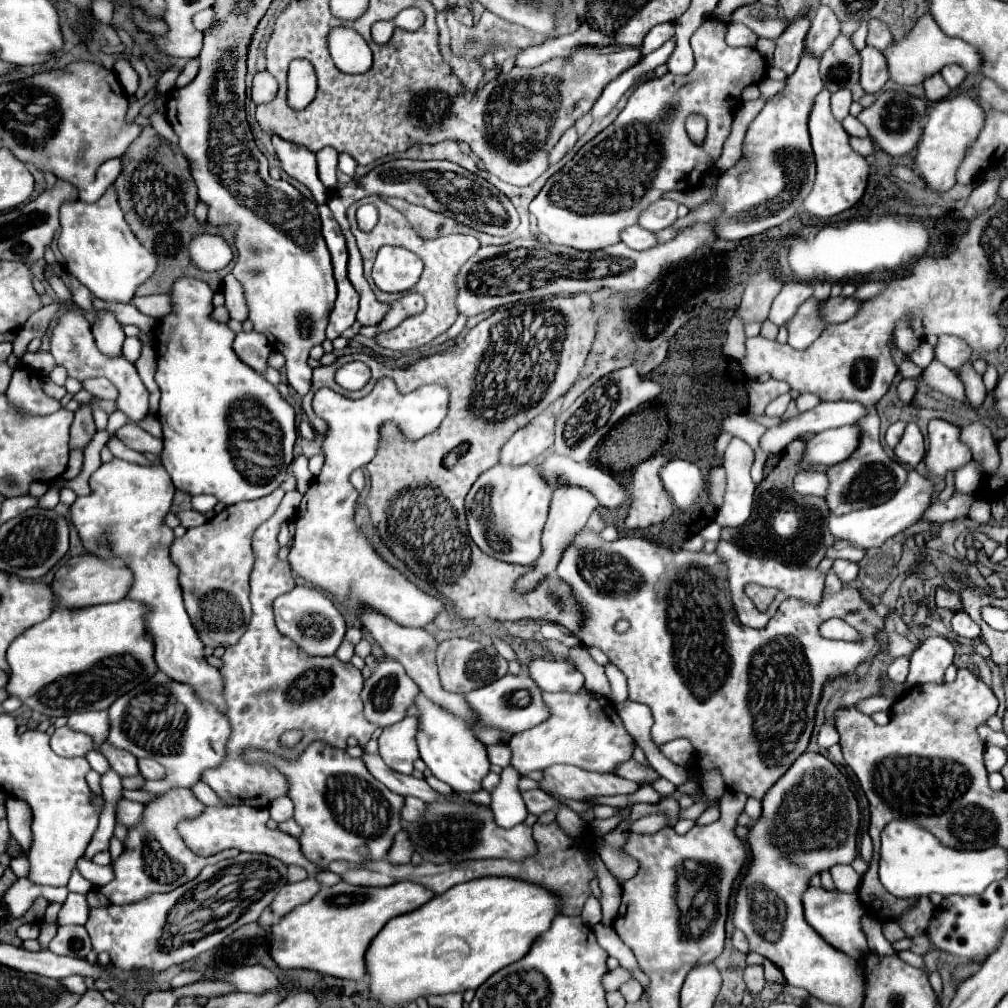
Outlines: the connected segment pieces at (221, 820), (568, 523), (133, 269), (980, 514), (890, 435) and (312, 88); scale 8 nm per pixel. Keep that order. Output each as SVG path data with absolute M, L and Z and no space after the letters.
M236 805L236 807L206 807L204 813L192 821L182 821L178 825L178 831L182 835L182 839L186 841L186 845L198 853L198 855L214 855L218 851L224 851L224 849L240 849L240 851L248 851L248 853L264 853L264 855L270 855L270 857L276 857L280 859L282 863L288 863L288 865L298 865L302 869L308 871L308 875L318 875L318 871L324 871L320 869L318 865L310 863L302 851L300 851L300 845L298 845L298 839L294 839L292 835L288 833L282 833L280 829L268 829L266 827L266 821L270 819L270 815L266 811L258 811L258 809L252 809L248 805Z
M558 487L552 495L552 503L550 503L550 515L544 527L544 535L542 535L542 547L544 553L540 555L540 559L534 563L534 571L526 573L524 577L518 579L518 591L526 593L532 587L538 585L540 579L544 579L548 573L556 571L556 565L560 561L562 551L570 545L570 541L576 537L576 533L586 525L588 517L592 515L594 509L598 509L600 503L598 499L594 499L594 495L590 495L590 491L586 491L584 487Z
M114 187L96 201L96 203L64 203L60 209L60 237L58 249L64 255L66 269L76 277L96 299L130 303L136 289L154 275L158 267L156 255L152 255L136 235L130 231L122 209L118 207Z
M976 497L976 501L972 503L968 515L970 515L970 519L974 519L978 523L986 523L990 519L990 501Z
M894 423L894 425L888 427L888 431L886 431L886 443L888 443L890 449L894 449L898 445L898 441L902 439L904 427L906 427L906 423Z
M294 59L290 63L290 93L288 105L292 109L304 109L316 97L316 73L310 61Z

